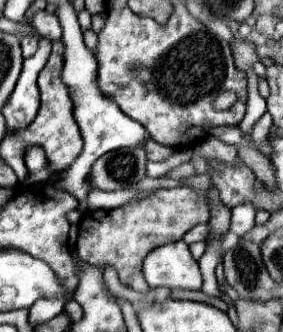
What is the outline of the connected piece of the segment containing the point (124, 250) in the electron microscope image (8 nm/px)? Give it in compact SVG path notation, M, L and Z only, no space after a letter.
M190 186L180 188L162 188L156 190L152 196L122 206L116 210L98 210L86 212L80 222L80 236L78 236L78 258L90 266L114 266L120 282L132 290L148 292L148 284L142 276L142 260L148 250L156 246L180 240L190 228L196 224L206 224L210 220L208 210L208 196L204 190L192 190Z

